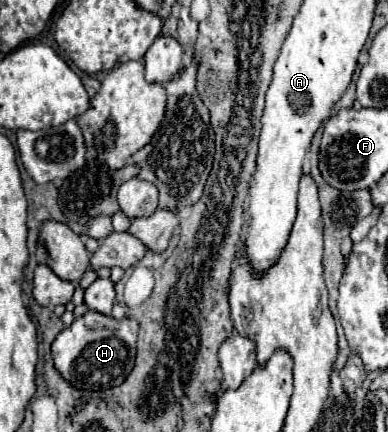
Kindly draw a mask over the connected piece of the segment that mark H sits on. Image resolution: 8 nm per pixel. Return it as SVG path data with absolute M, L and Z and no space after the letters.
M87 311L83 317L77 317L69 327L65 327L53 341L51 351L55 367L77 389L101 391L115 387L125 381L135 365L137 331L139 323L135 319L113 319L97 311Z

